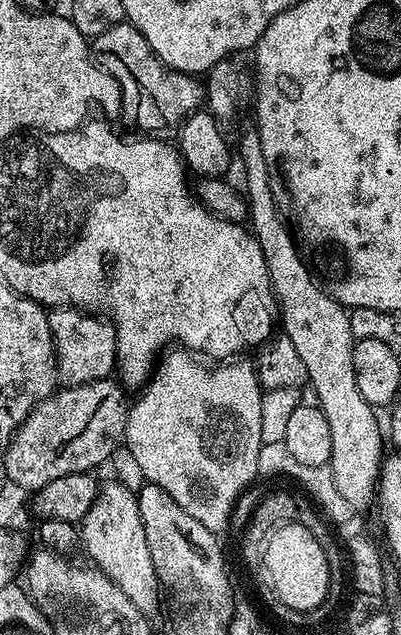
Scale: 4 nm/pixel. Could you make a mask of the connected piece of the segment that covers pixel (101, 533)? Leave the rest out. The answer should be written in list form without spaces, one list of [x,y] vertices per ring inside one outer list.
[[[116,482],[105,483],[80,521],[80,542],[90,556],[89,561],[112,579],[141,613],[151,618],[156,616],[162,590],[145,541],[137,495],[132,490]]]

